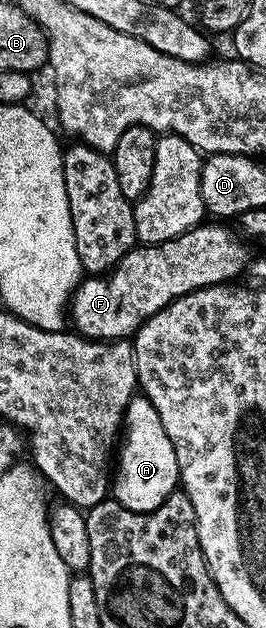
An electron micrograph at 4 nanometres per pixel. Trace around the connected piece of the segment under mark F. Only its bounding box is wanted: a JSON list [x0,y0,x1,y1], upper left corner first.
[70,221,250,340]

